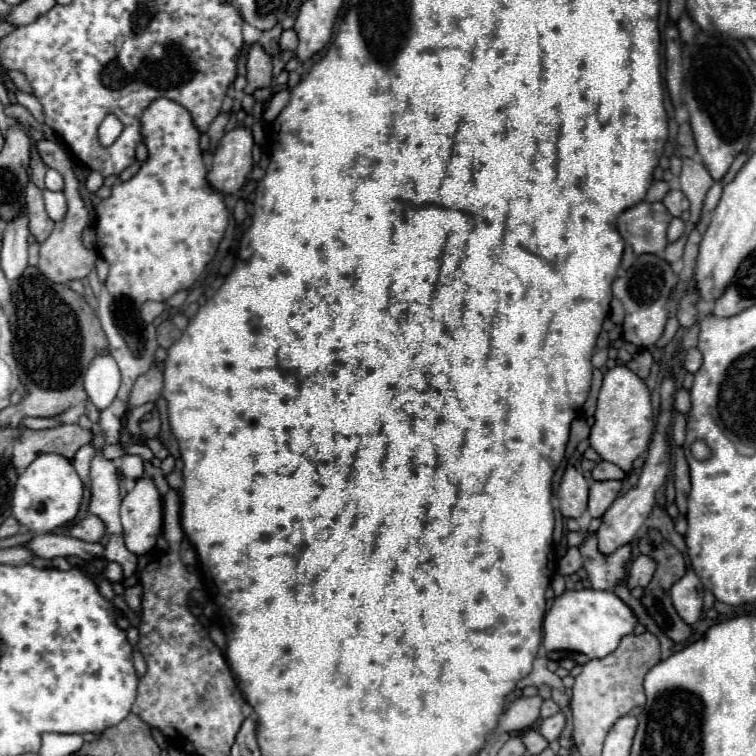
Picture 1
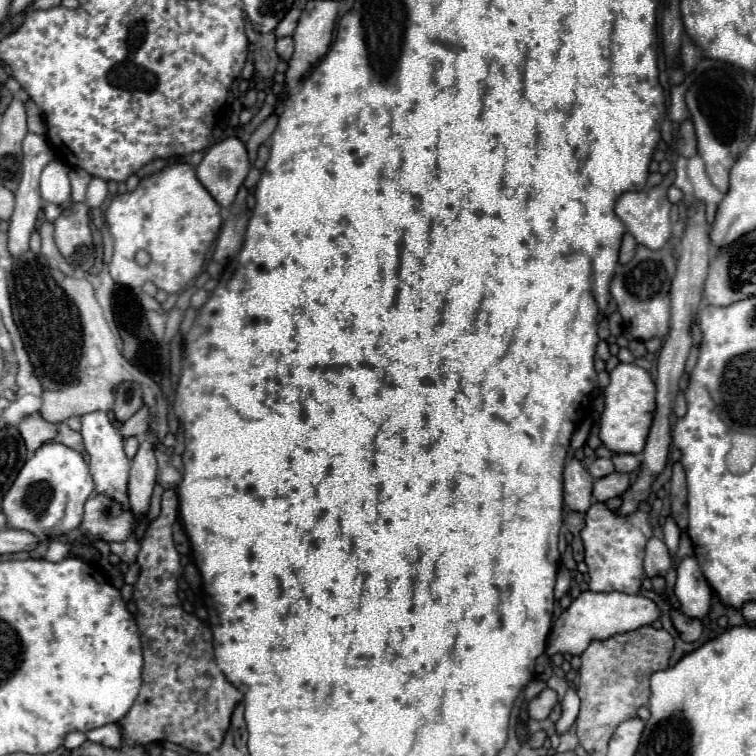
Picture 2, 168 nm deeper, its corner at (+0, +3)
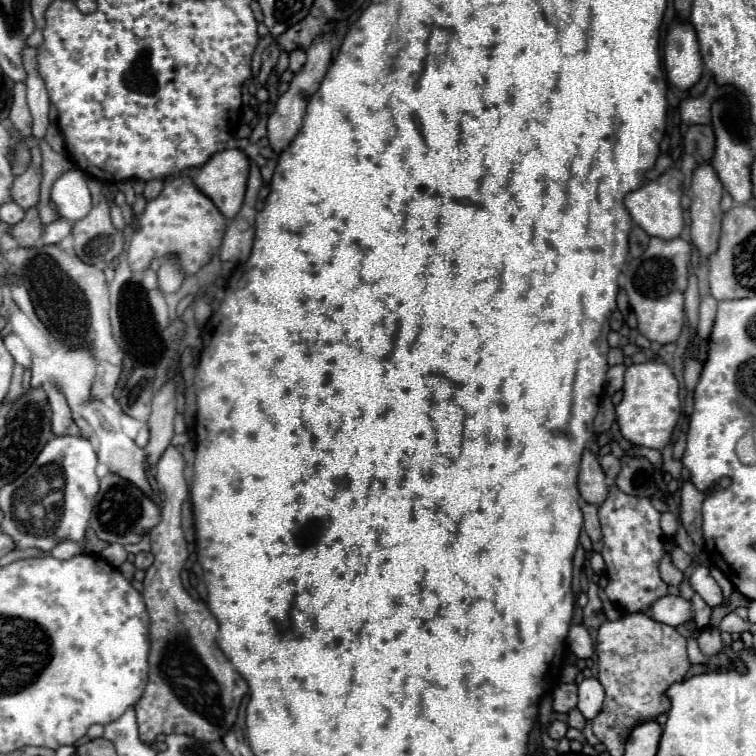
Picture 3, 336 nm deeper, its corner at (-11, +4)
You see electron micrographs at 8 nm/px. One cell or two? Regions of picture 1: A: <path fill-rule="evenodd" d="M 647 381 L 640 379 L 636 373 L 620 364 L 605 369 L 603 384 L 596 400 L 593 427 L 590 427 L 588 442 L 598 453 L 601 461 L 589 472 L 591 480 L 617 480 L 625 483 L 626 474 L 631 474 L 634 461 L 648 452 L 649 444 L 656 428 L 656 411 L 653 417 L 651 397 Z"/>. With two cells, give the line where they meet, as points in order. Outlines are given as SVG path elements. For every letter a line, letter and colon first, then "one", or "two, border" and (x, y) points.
A: two, border (601, 460), (608, 460), (616, 464), (625, 474)

